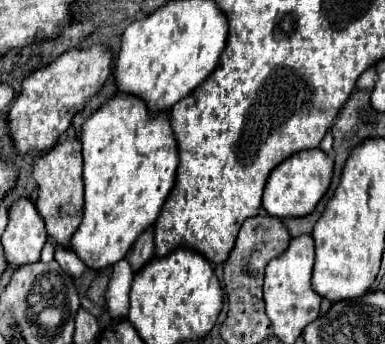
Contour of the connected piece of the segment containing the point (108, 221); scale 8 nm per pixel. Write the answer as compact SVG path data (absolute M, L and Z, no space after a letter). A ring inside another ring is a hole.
M113 96L101 110L97 110L85 124L81 134L83 144L83 184L85 184L85 208L83 220L71 238L73 252L91 270L105 270L125 258L139 234L151 228L167 200L179 166L177 142L167 120L167 114L149 114L147 106L133 96Z

